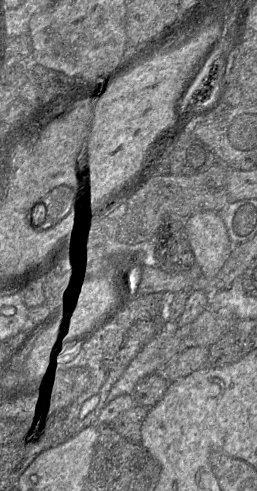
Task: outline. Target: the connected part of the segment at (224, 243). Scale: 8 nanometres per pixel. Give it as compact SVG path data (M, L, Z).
M216 211L195 213L184 220L184 230L202 275L214 279L233 250L221 215Z

